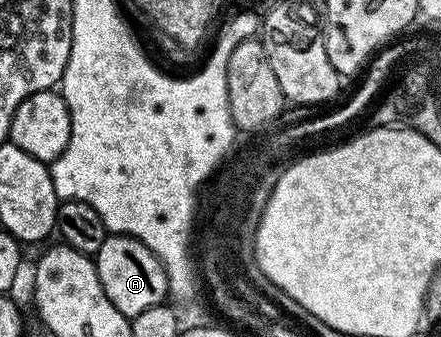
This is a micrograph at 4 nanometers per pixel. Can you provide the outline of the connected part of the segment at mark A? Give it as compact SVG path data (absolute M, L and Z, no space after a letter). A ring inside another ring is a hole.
M106 234L103 245L99 245L95 256L99 281L103 285L103 293L119 309L119 313L130 317L143 313L143 309L160 307L166 302L169 295L169 279L165 276L165 266L158 259L157 254L151 249L147 249L138 239L132 239L130 235Z

